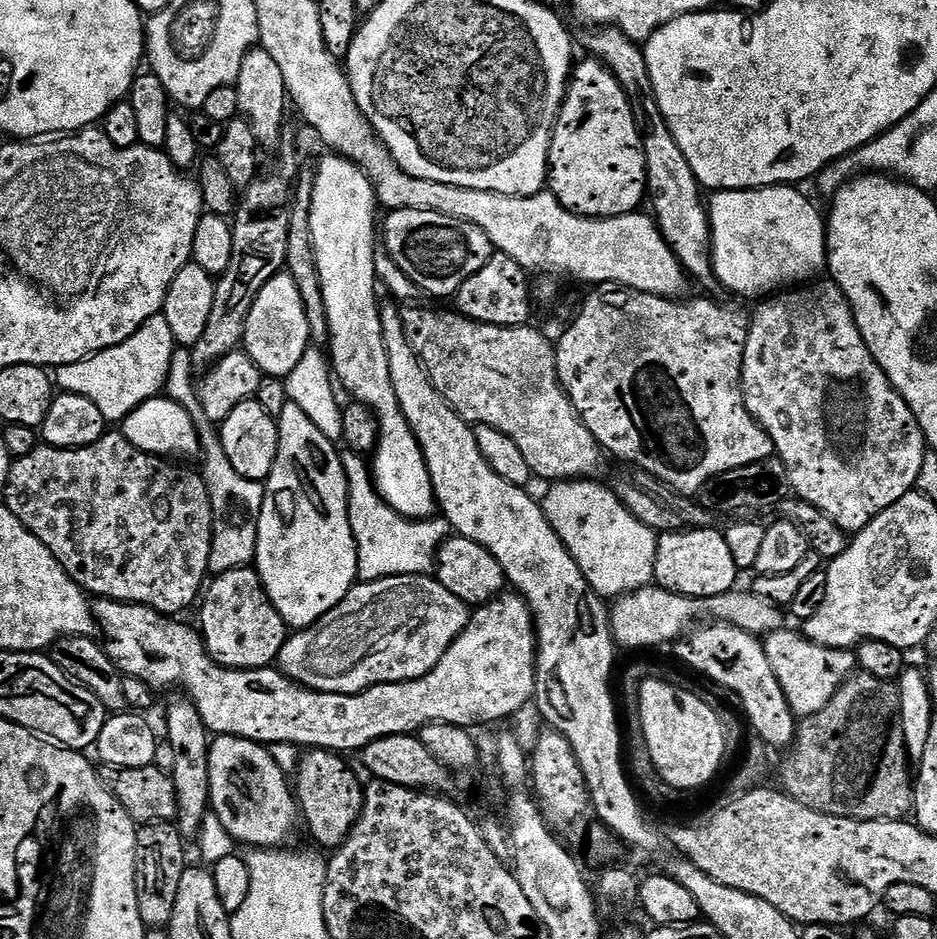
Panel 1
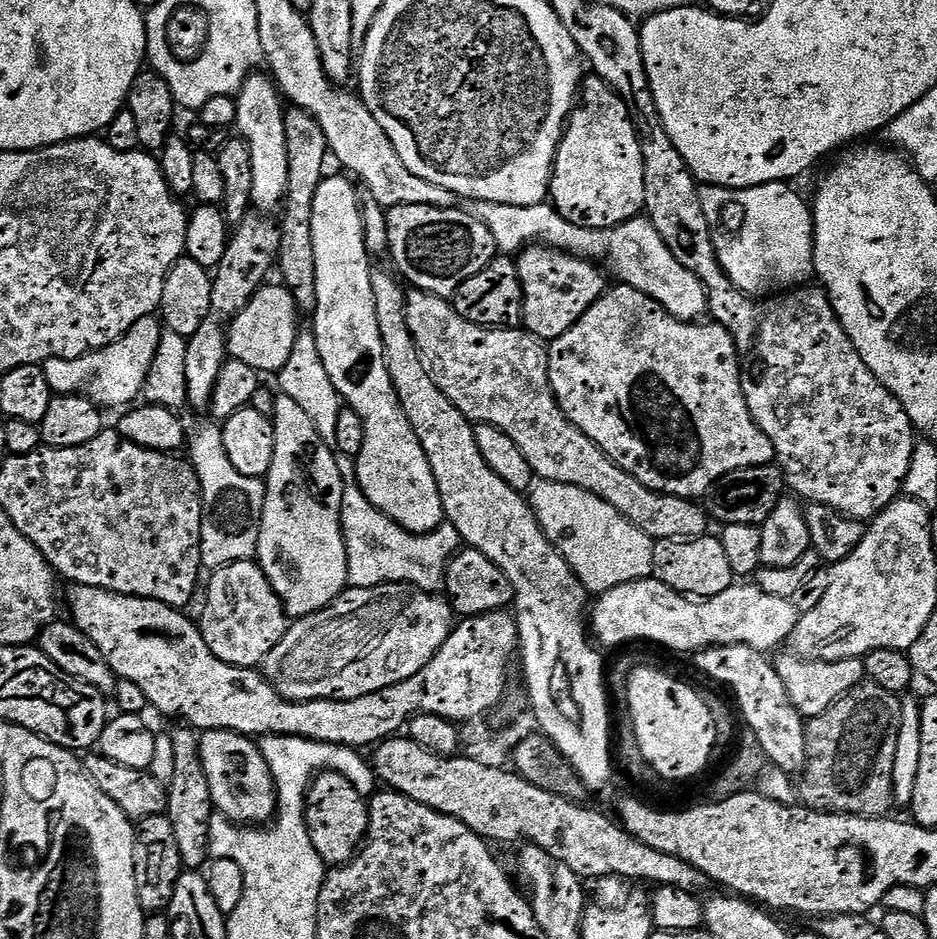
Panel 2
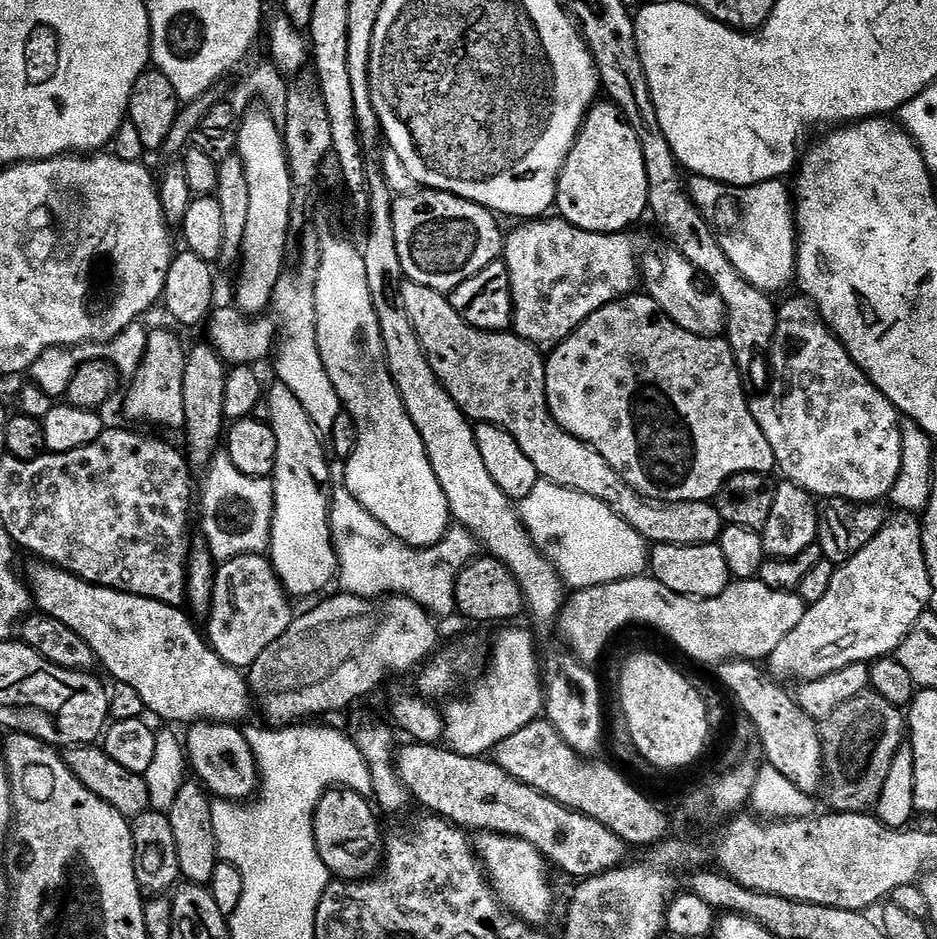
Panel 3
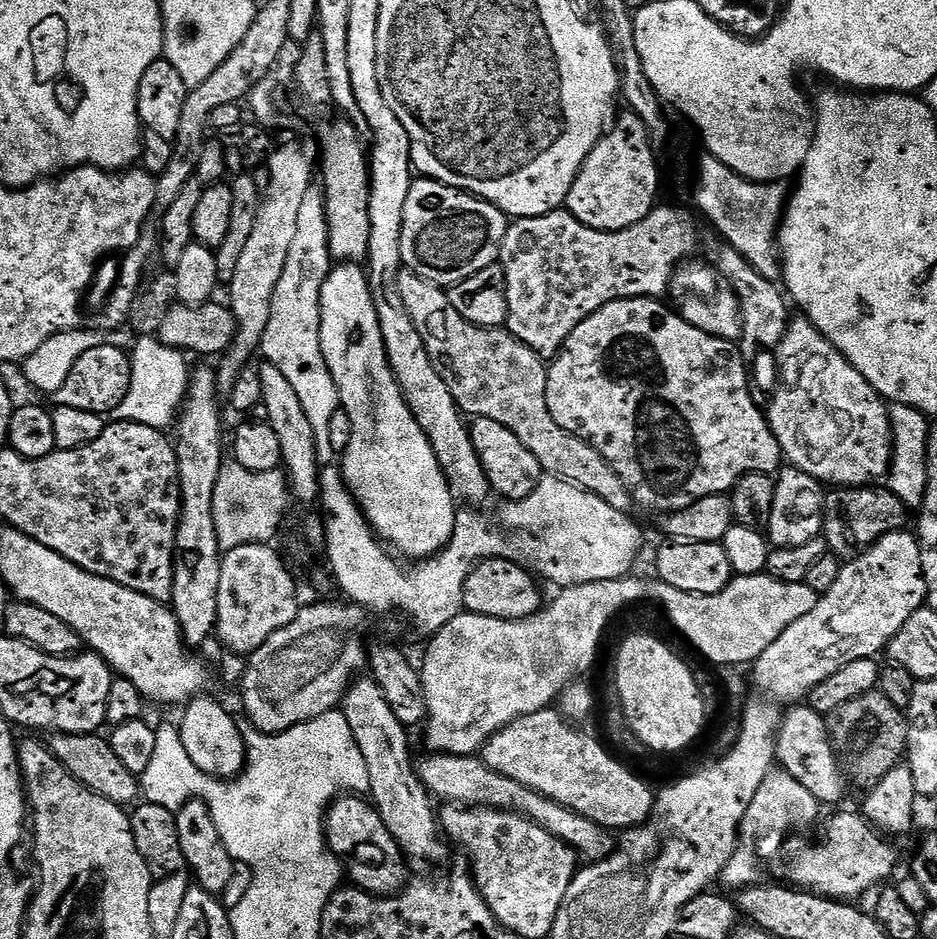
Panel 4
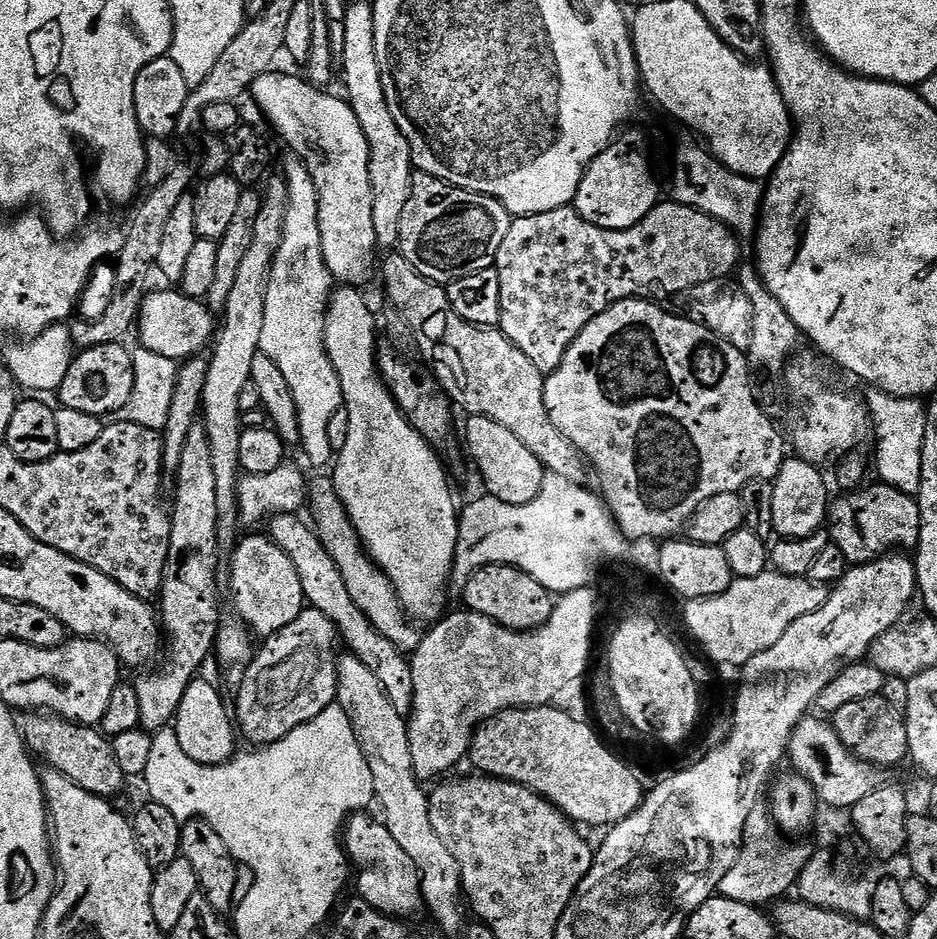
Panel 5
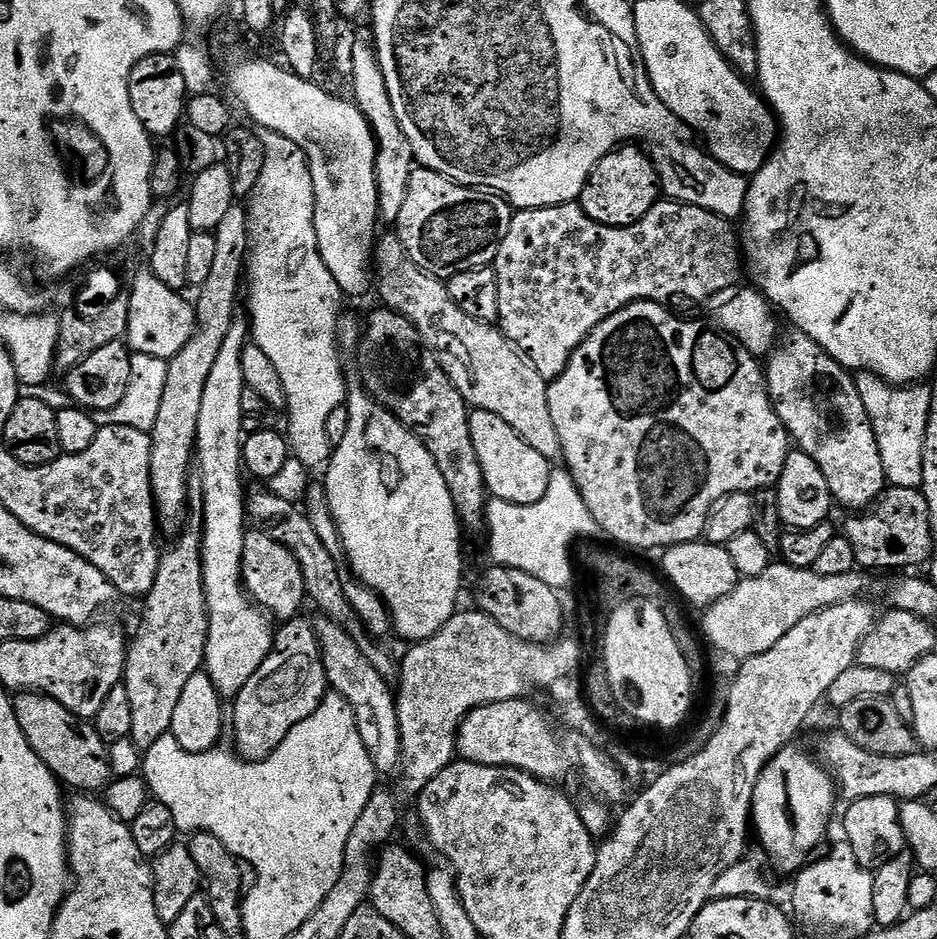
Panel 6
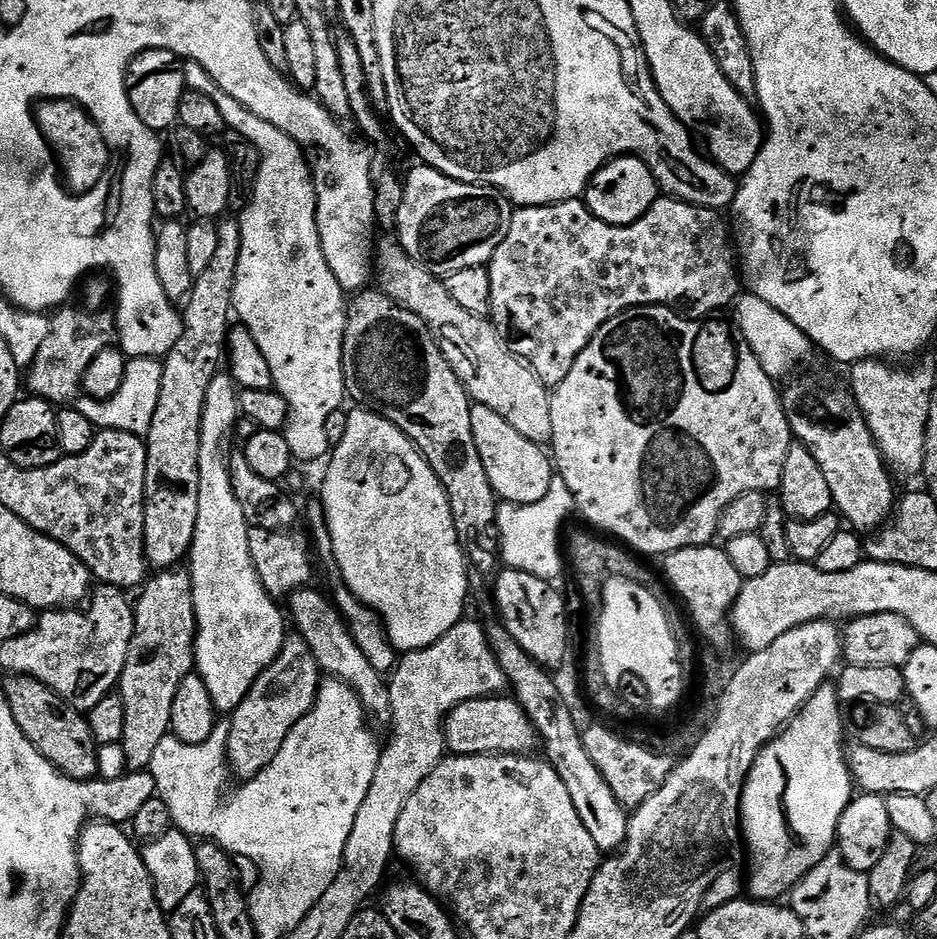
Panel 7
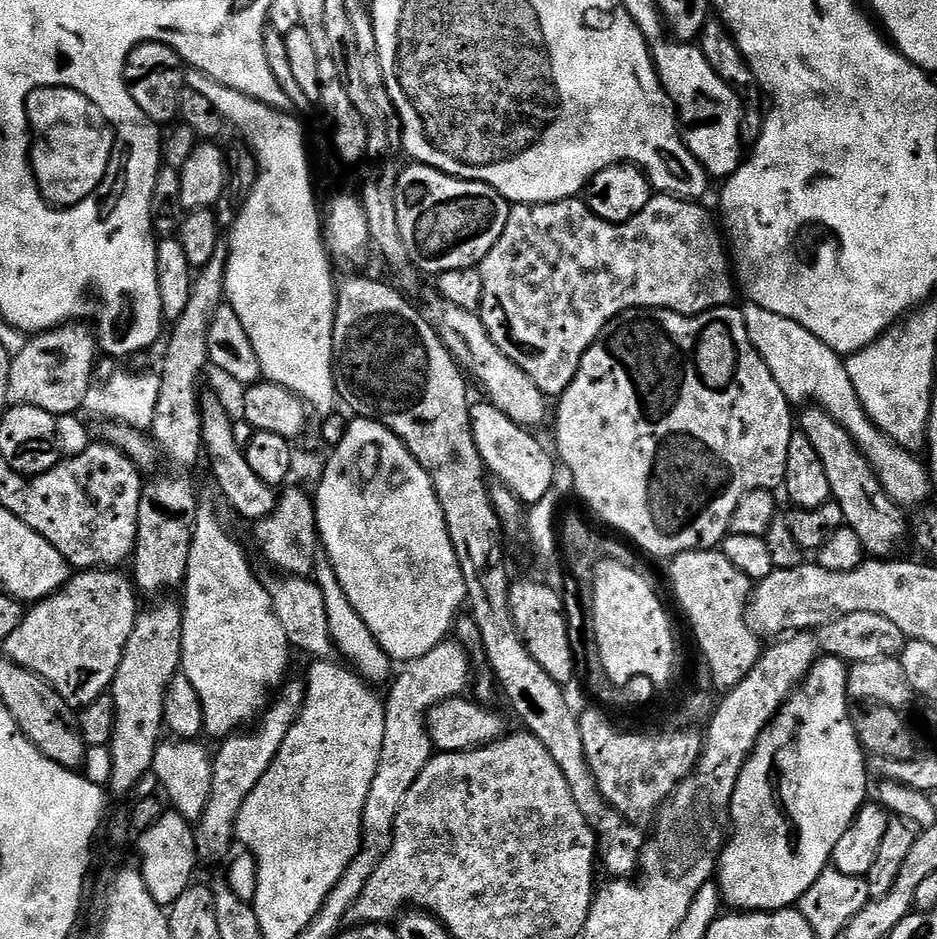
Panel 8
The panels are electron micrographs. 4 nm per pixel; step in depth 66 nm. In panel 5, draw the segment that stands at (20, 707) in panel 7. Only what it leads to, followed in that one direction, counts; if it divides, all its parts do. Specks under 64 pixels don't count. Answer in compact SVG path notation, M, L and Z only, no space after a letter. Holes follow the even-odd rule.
M28 710L23 716L19 721L20 734L29 753L37 761L45 760L43 763L47 767L58 770L58 774L70 778L70 782L82 786L82 790L95 796L116 798L123 790L125 774L115 760L109 737L103 732L86 724L64 720L61 716L51 715L43 710Z

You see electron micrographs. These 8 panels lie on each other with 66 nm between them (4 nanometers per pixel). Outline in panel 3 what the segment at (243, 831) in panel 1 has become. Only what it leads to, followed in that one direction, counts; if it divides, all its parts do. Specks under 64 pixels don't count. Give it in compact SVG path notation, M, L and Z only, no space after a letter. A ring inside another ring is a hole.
M197 722L187 729L186 756L190 766L198 772L199 779L209 793L225 799L244 800L257 793L260 784L260 767L252 753L250 742L246 742L243 731L235 723Z

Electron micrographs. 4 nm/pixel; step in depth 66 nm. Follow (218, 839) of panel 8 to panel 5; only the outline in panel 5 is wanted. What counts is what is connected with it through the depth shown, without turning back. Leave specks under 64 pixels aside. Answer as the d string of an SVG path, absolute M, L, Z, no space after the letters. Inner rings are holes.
M305 607L304 612L298 614L294 622L290 622L290 626L282 626L282 630L267 637L261 644L264 645L255 649L250 663L243 669L244 677L241 678L240 689L236 692L236 708L234 704L234 720L238 725L239 735L243 739L245 736L252 746L273 744L286 738L290 730L310 722L310 718L318 718L318 714L322 714L322 710L326 710L326 706L330 706L336 698L338 633L334 622L330 622L326 614Z

